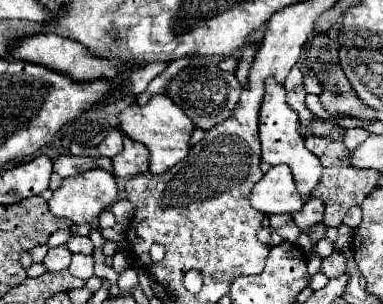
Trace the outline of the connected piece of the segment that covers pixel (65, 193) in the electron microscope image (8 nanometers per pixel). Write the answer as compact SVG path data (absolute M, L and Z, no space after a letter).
M93 168L93 170L85 172L85 174L65 178L63 184L59 186L59 190L55 190L53 196L49 198L49 210L51 210L55 216L69 218L69 220L73 220L73 224L81 226L81 224L93 222L105 208L113 206L115 202L117 202L115 176L113 176L111 172L107 172L107 170Z

